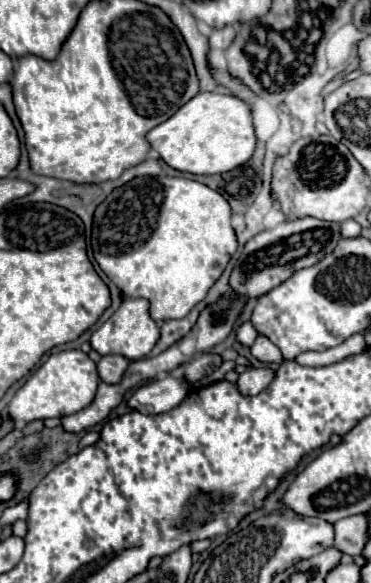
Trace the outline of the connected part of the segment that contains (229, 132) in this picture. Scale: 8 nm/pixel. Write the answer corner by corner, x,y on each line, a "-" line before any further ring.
216,92
196,94
166,122
152,128
146,140
168,166
190,174
222,174
234,170
250,160
256,146
252,116
246,102

